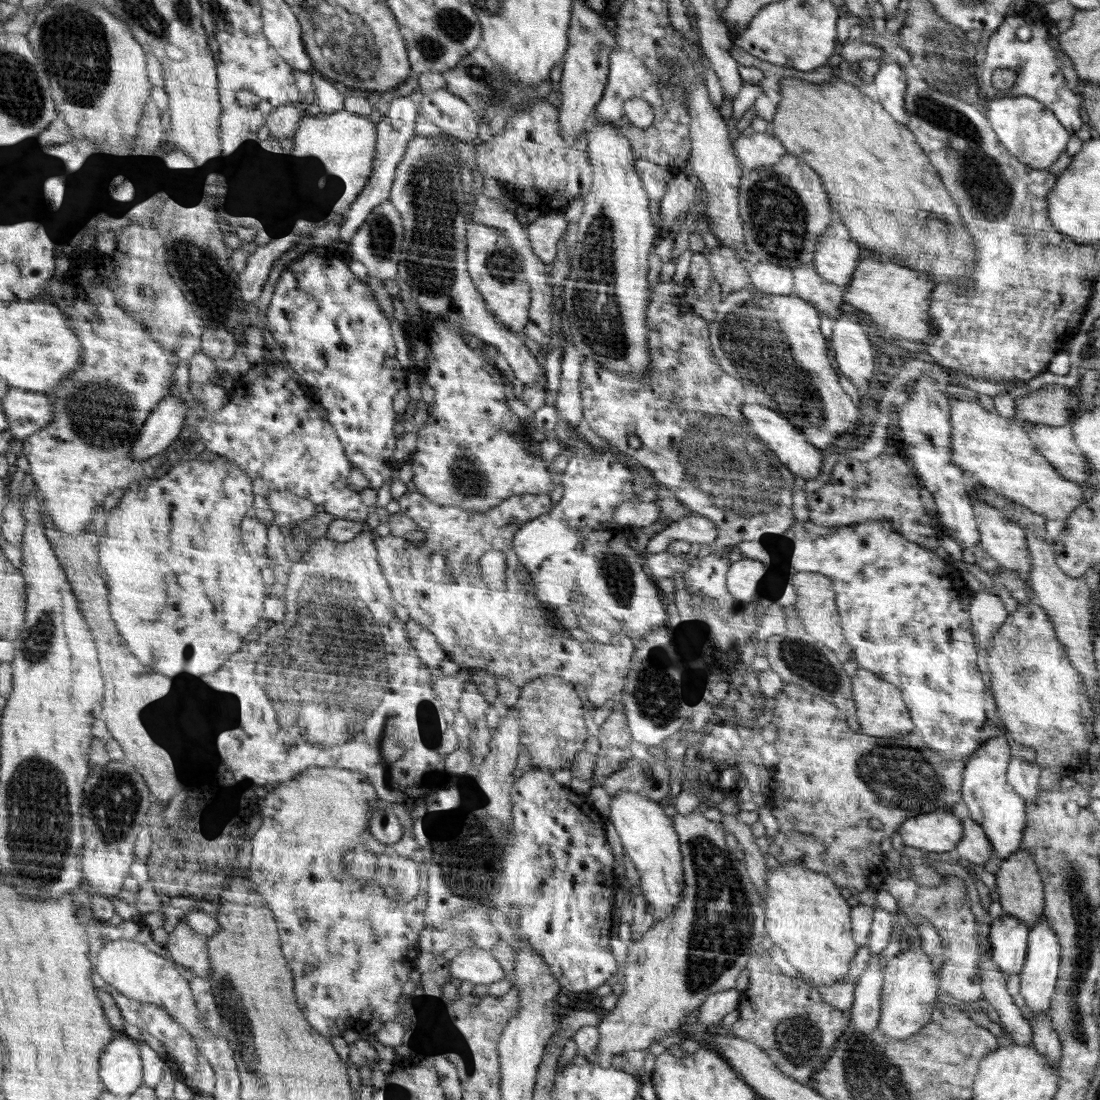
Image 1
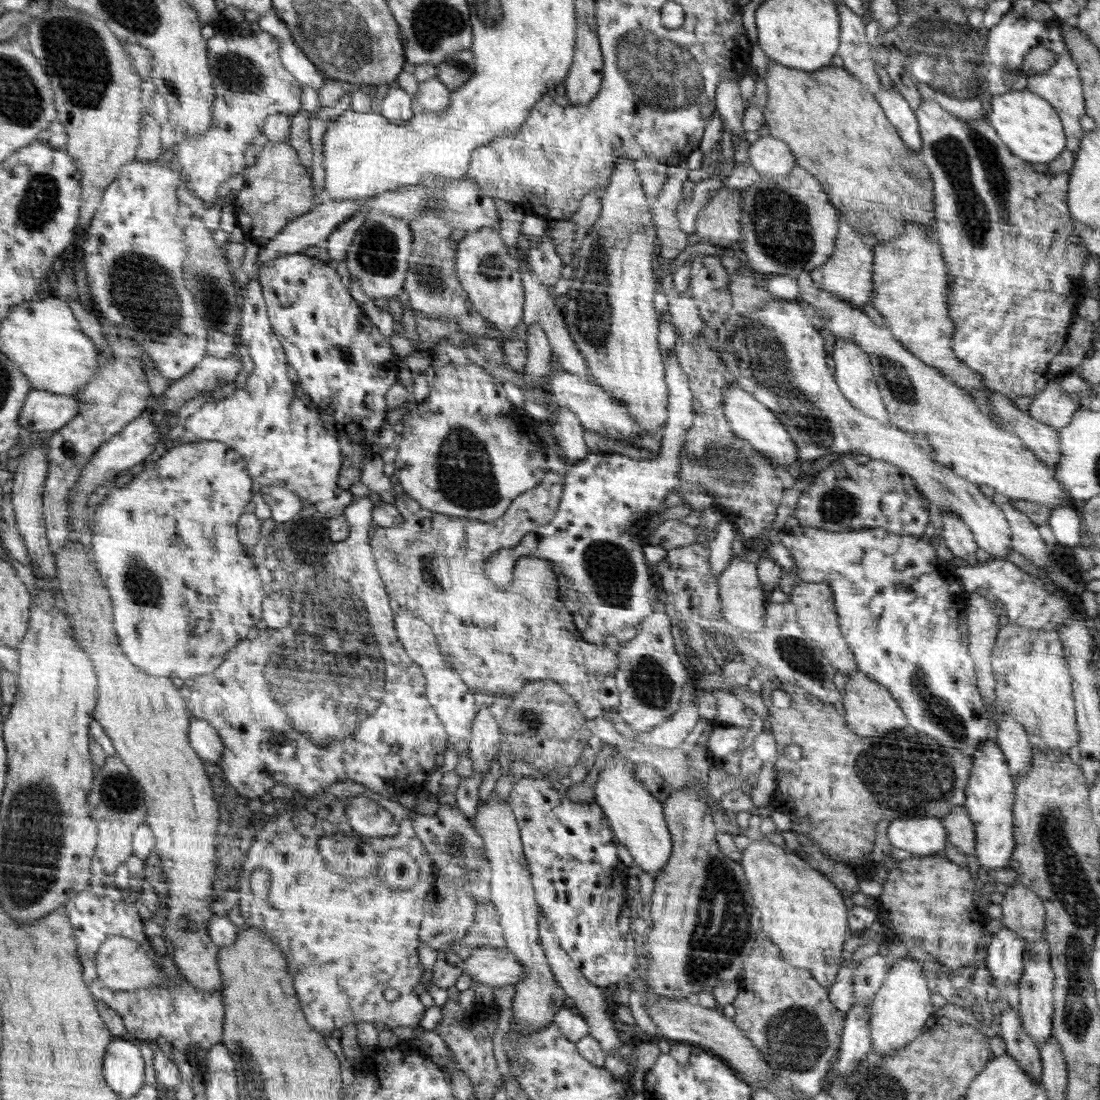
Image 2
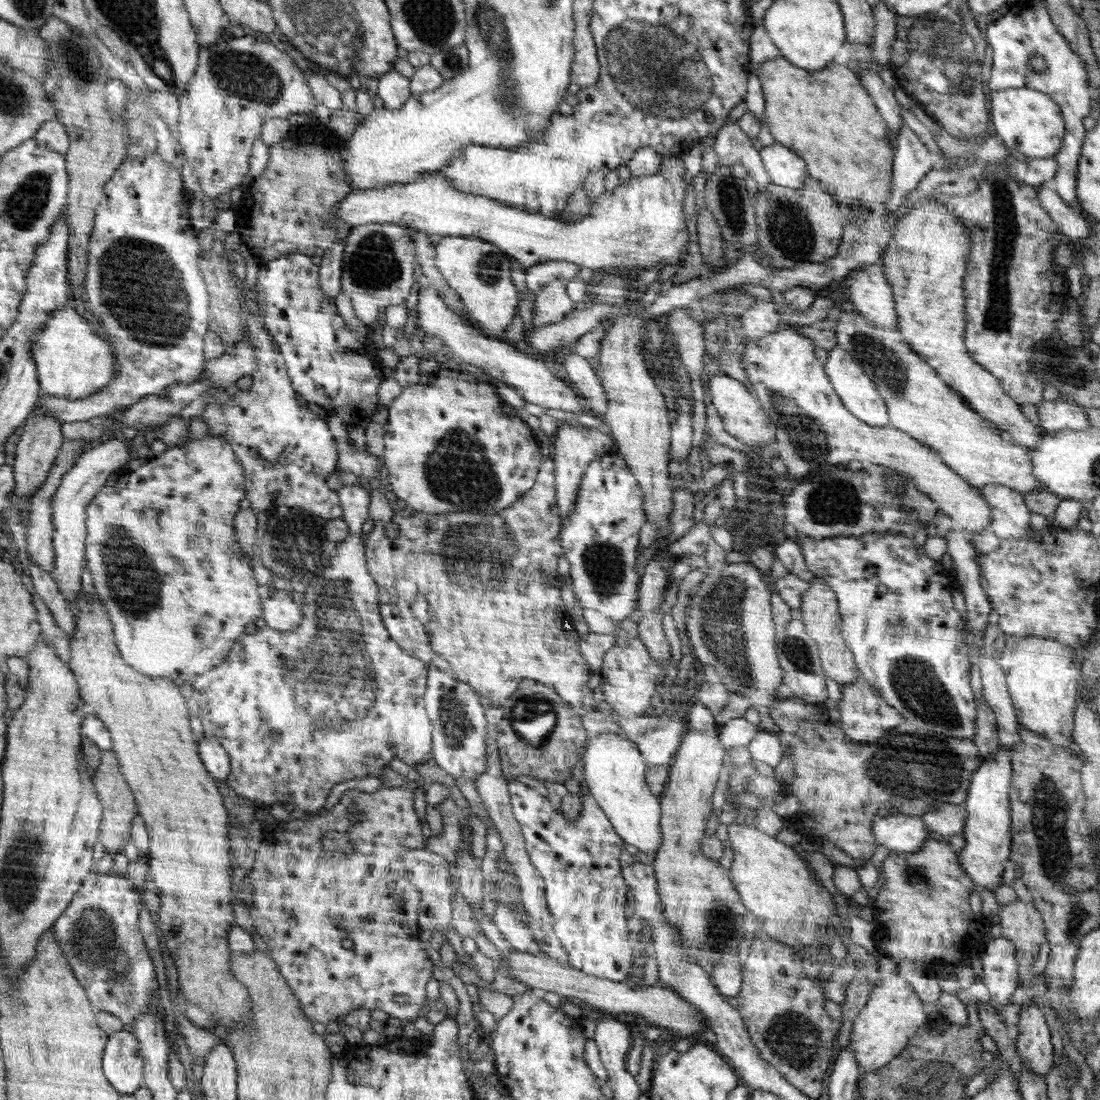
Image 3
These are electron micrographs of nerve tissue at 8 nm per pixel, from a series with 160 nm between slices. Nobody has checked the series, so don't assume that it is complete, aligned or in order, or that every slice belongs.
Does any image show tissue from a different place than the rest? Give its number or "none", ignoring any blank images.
none

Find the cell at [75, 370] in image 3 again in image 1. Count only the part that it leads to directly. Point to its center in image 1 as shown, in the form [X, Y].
[28, 343]

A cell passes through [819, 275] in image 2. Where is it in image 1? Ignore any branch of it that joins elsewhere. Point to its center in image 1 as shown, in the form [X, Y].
[837, 256]

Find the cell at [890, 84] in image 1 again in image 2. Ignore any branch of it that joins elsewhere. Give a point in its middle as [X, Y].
[898, 112]

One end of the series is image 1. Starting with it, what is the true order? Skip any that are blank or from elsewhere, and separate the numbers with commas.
1, 2, 3

